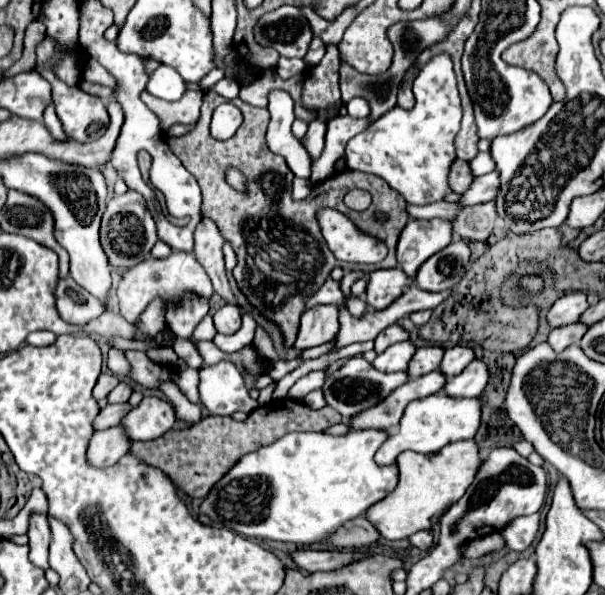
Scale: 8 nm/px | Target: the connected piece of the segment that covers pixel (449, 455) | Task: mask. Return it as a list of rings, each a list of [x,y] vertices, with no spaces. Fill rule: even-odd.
[[[474,439],[450,443],[438,453],[420,455],[416,451],[404,451],[398,455],[398,485],[382,501],[372,505],[366,511],[366,519],[378,529],[382,539],[398,541],[408,539],[420,529],[432,529],[442,513],[458,501],[468,485],[474,481],[474,475],[482,459],[478,455],[478,445]]]

